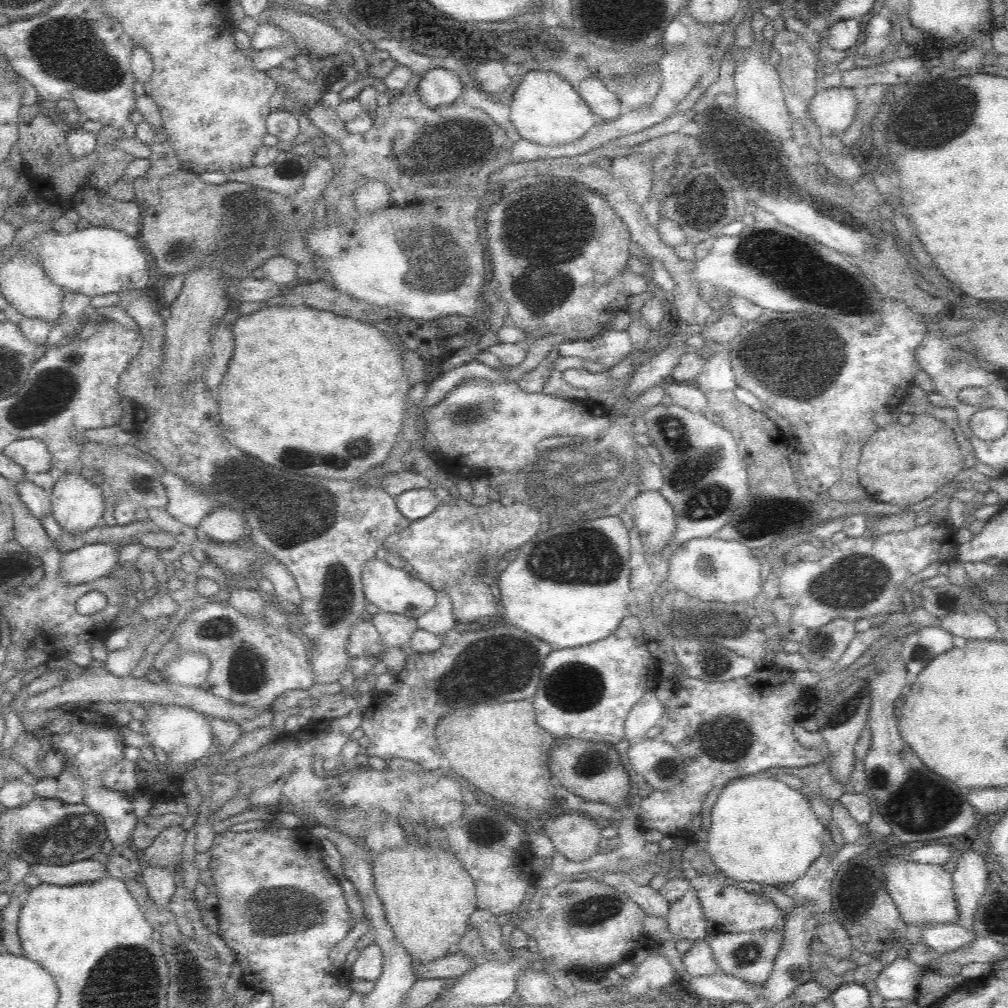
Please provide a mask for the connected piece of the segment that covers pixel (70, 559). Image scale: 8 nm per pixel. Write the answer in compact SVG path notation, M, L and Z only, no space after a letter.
M95 543L62 553L60 575L68 585L85 585L110 575L118 566L119 554L110 544Z

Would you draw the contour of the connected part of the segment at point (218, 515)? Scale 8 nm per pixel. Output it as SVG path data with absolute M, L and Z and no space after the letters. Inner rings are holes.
M215 508L202 519L198 528L202 528L204 533L216 542L236 542L248 532L244 530L244 520L228 508Z

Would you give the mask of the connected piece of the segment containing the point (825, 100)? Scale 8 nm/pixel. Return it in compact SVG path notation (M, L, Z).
M821 88L810 103L810 116L820 128L845 132L855 122L858 102L857 92L852 88Z

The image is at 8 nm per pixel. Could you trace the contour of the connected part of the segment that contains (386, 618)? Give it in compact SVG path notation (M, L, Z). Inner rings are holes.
M379 612L372 617L371 623L376 627L384 645L400 647L410 642L412 633L417 629L417 621L403 615Z

